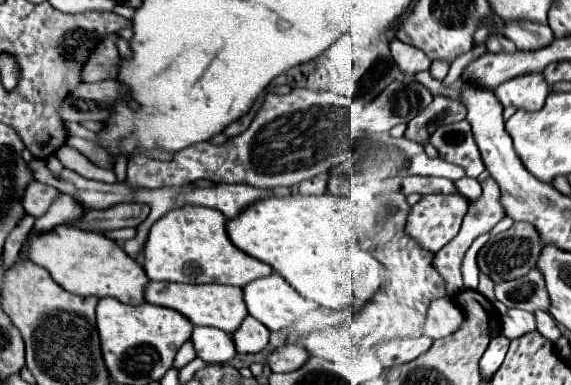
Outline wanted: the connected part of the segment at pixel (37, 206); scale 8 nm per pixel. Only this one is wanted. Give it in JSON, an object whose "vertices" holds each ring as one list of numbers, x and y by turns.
{"vertices":[[31,182,25,190,23,206,25,206,29,216,41,218,49,210,49,206,53,204,53,200,57,196,61,196,61,194,57,190,53,190,53,186,47,186,47,184,41,184,41,182]]}

